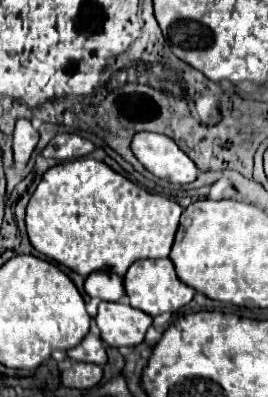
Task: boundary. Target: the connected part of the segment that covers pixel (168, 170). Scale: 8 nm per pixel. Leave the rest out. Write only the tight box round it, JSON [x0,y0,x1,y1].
[132,132,198,184]

